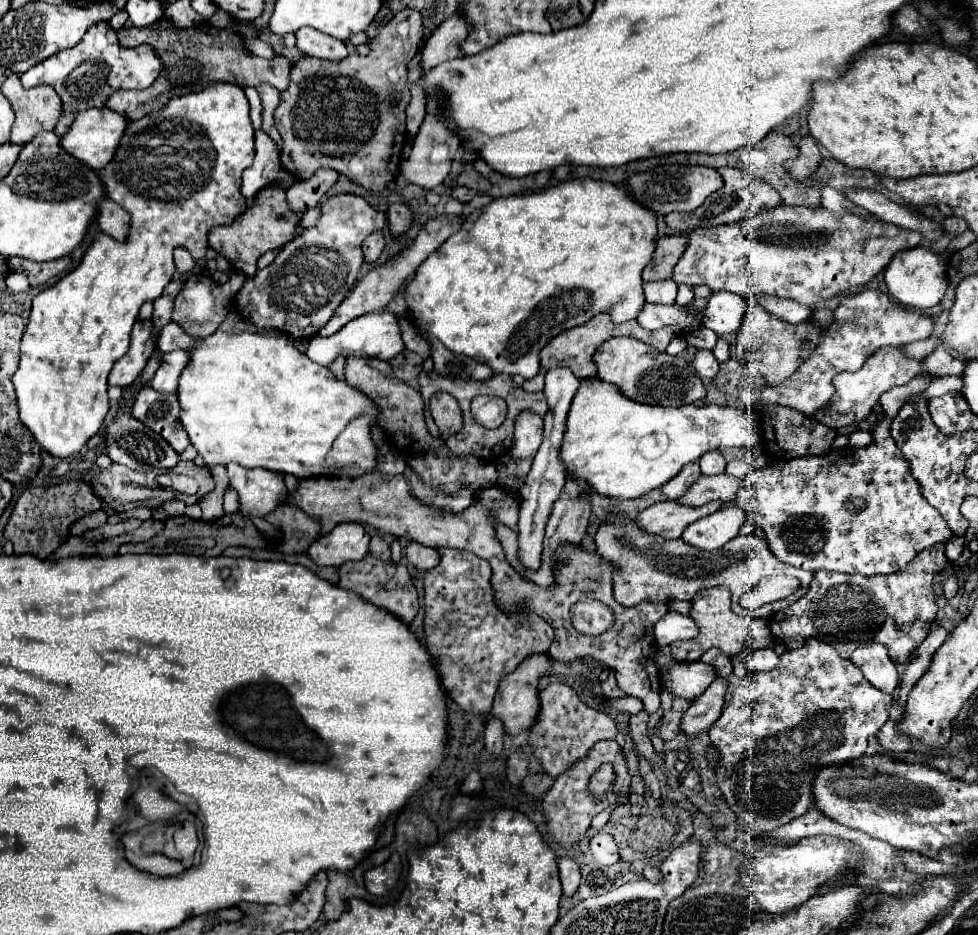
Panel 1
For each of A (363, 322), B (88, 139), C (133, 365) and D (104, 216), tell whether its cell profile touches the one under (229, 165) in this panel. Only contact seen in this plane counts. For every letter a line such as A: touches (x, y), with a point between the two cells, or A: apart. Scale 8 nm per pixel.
A: apart
B: touches (117, 148)
C: touches (124, 353)
D: touches (129, 226)

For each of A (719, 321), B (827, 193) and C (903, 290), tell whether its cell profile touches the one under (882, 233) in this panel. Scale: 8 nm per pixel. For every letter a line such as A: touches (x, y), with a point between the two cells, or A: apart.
A: touches (734, 293)
B: touches (833, 211)
C: touches (897, 252)

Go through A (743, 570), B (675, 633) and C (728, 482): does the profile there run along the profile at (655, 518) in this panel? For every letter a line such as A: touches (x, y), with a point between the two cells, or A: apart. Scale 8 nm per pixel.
A: touches (655, 533)
B: apart
C: touches (700, 505)

